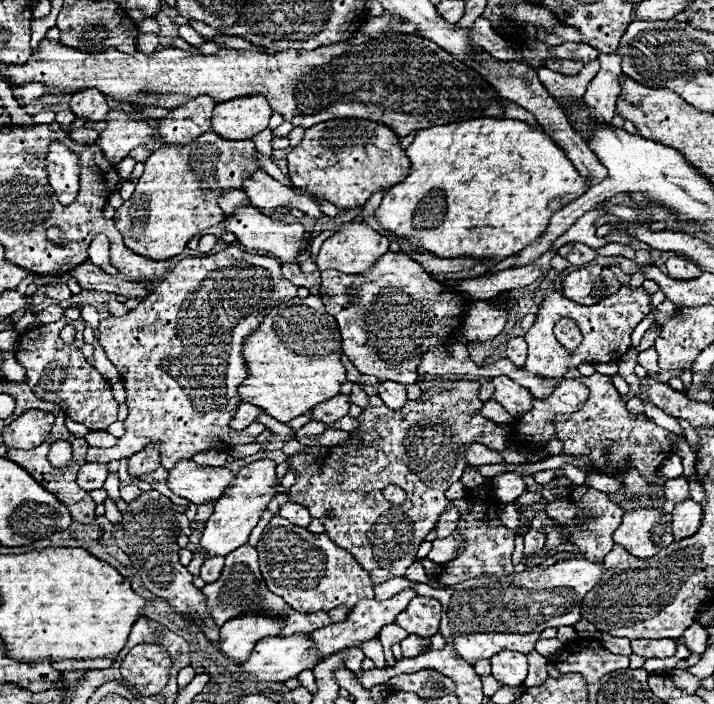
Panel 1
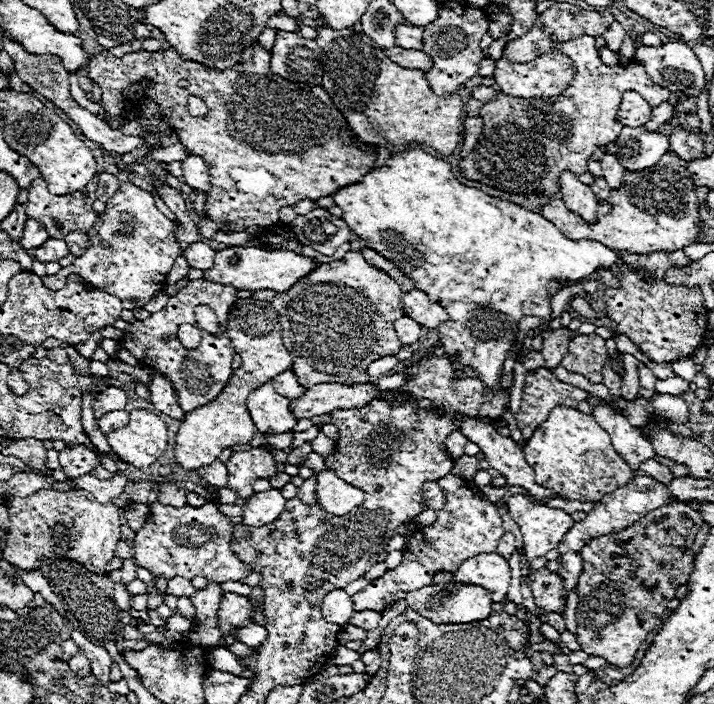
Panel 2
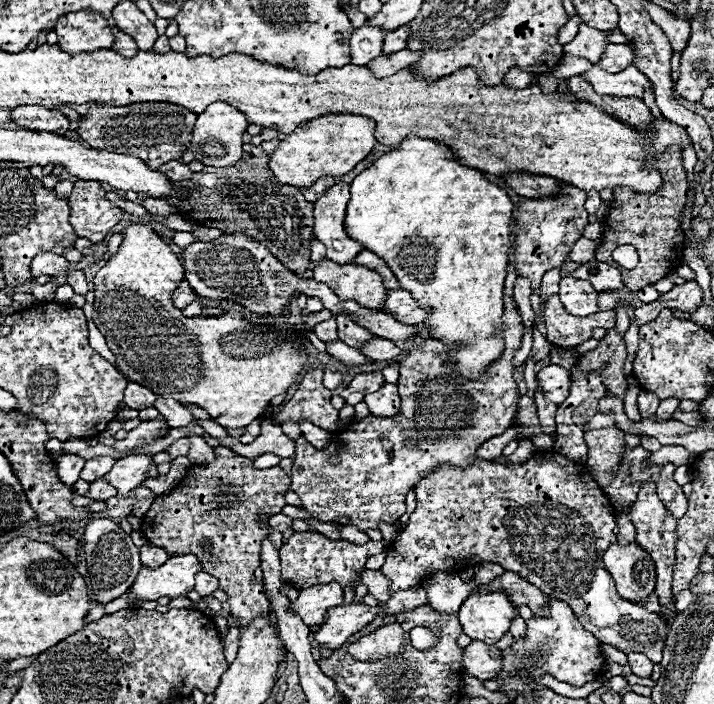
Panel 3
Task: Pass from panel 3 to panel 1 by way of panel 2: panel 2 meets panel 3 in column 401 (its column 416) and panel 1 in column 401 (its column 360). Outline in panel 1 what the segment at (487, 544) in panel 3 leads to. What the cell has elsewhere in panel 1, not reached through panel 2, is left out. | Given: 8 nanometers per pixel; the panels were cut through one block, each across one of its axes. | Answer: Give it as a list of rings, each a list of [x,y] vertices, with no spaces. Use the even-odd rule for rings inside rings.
[[[407,588],[402,590],[402,592],[398,592],[398,594],[394,594],[394,596],[388,598],[388,600],[376,600],[376,598],[374,598],[374,600],[358,602],[358,604],[356,604],[356,610],[352,608],[350,616],[348,616],[344,622],[332,624],[332,626],[326,626],[326,628],[320,628],[320,630],[314,630],[314,632],[310,632],[310,636],[312,636],[312,640],[316,642],[316,648],[320,650],[320,654],[322,654],[322,656],[330,656],[330,654],[334,654],[334,652],[338,652],[338,650],[344,650],[344,648],[348,648],[348,646],[354,646],[356,642],[366,642],[366,640],[374,638],[374,636],[380,632],[382,626],[392,624],[392,622],[396,620],[396,614],[400,614],[415,596],[417,596],[415,590]]]

